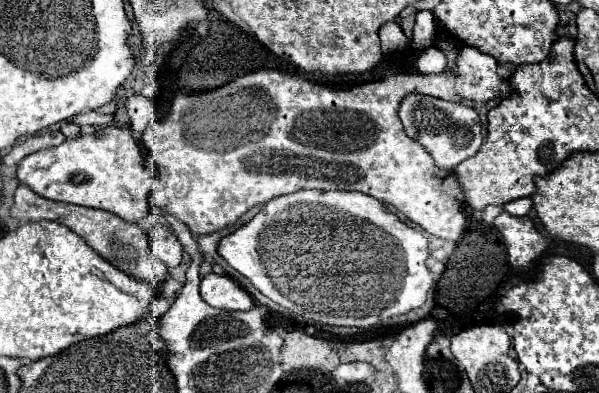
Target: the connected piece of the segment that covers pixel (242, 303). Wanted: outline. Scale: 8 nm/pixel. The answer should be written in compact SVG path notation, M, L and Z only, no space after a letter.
M208 274L200 282L200 296L222 310L250 310L254 306L252 296L240 288L230 276Z

